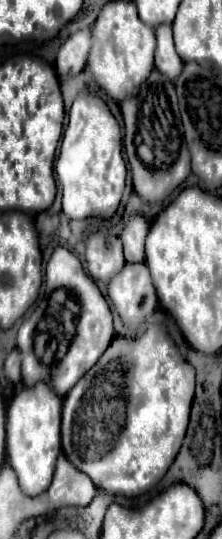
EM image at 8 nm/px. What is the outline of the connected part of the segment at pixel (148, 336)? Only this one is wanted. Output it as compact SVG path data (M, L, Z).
M156 324L150 326L138 340L114 338L112 344L108 346L108 350L100 356L100 360L80 378L80 382L64 398L64 406L62 406L62 452L72 462L72 466L76 466L80 472L90 476L90 480L94 482L96 488L100 488L108 494L122 494L122 496L128 496L128 498L146 494L148 490L152 490L164 478L166 470L170 468L170 464L174 462L174 458L180 450L180 444L182 444L186 428L188 428L192 398L194 398L194 368L180 356L176 344L172 342L172 338L168 338L168 332L166 332L164 326L156 326Z

